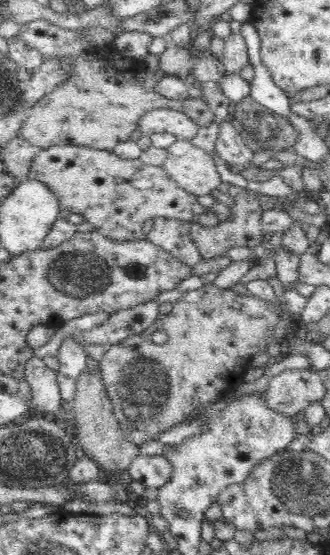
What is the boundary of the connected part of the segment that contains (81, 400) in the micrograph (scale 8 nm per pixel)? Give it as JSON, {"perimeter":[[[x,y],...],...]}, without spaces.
{"perimeter":[[[84,369],[75,383],[77,386],[76,401],[72,408],[77,415],[76,440],[85,451],[85,456],[93,458],[100,464],[99,468],[104,477],[110,481],[125,483],[127,468],[132,460],[140,455],[139,447],[128,442],[119,431],[116,418],[112,415],[112,404],[101,372],[98,370],[90,372]]]}

